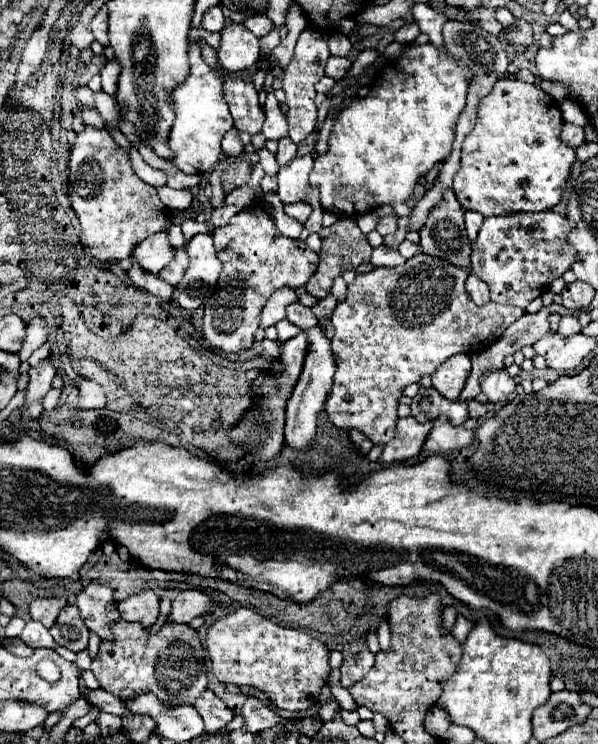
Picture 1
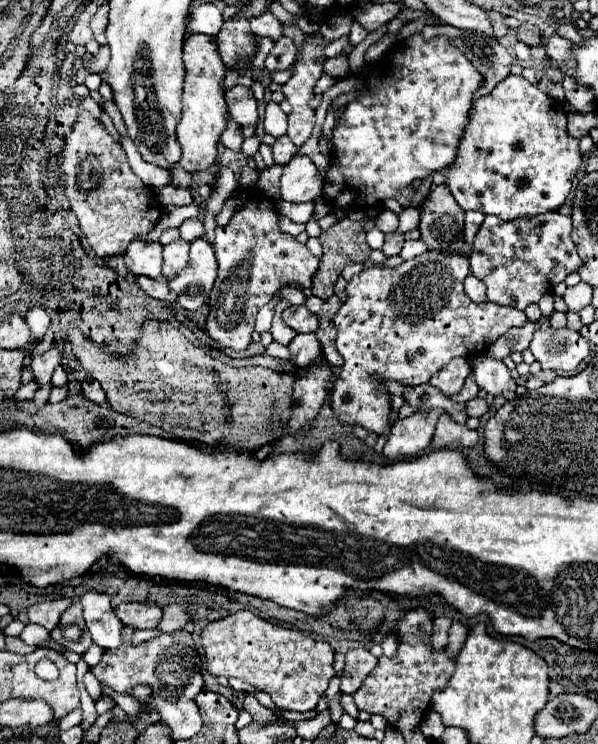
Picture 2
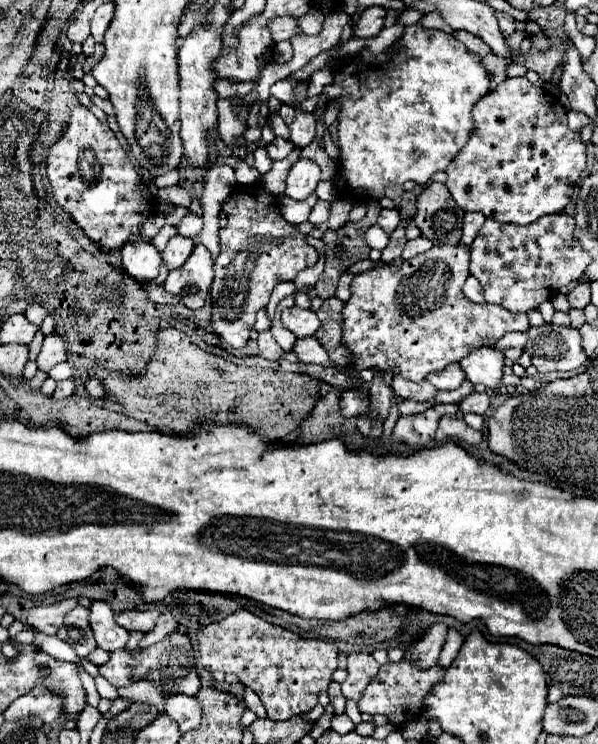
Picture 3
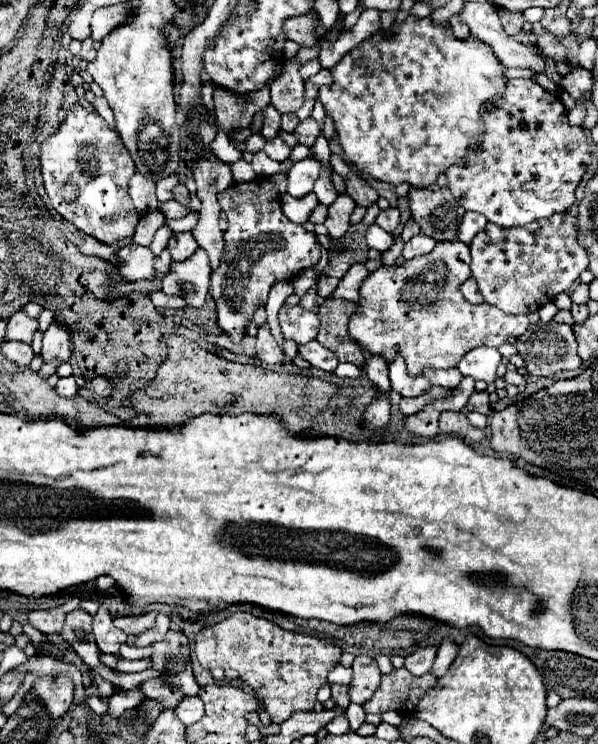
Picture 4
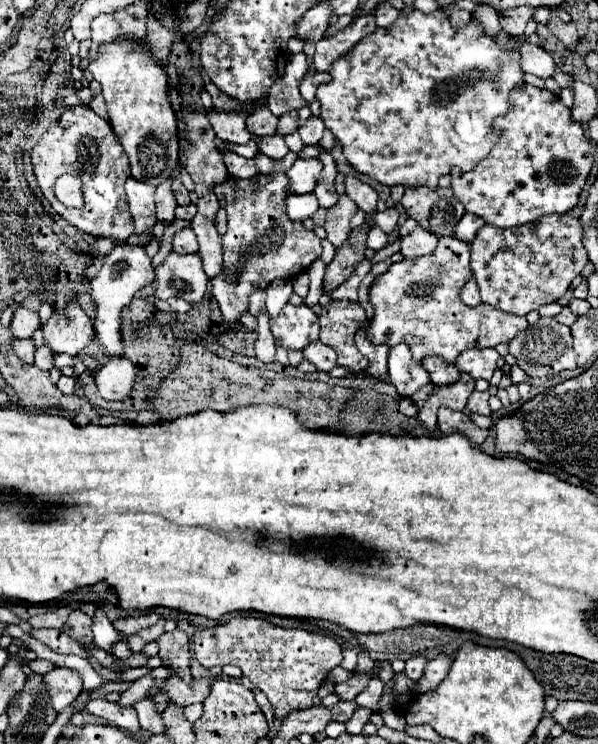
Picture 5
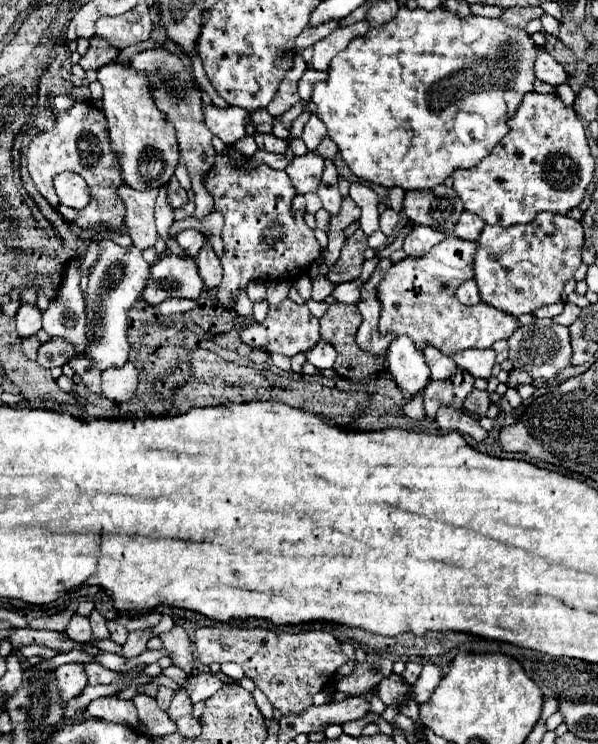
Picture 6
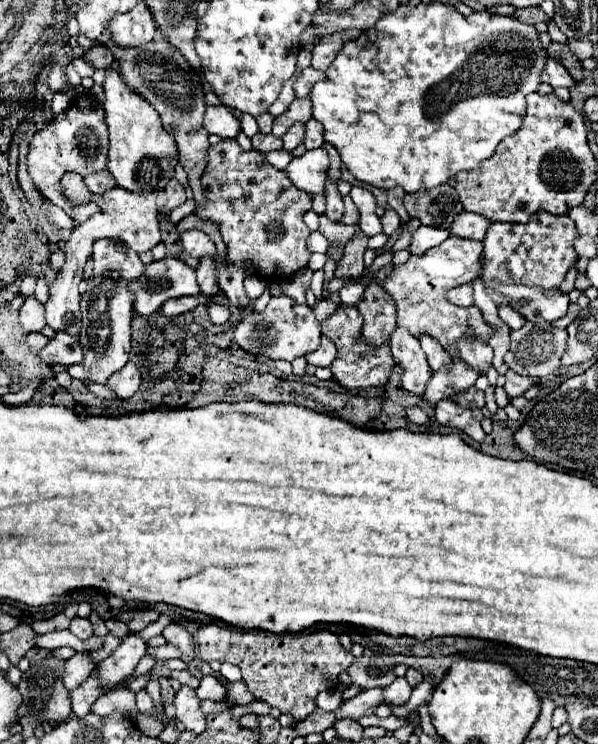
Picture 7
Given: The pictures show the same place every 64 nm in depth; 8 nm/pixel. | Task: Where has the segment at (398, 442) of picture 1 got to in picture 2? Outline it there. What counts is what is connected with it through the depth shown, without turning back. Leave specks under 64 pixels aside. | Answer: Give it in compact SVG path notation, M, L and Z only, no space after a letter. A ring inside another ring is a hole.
M436 408L430 412L416 412L408 418L398 418L392 426L390 438L384 446L384 456L388 460L400 460L406 456L414 456L422 450L426 450L432 442L434 428L438 422L438 416L444 410Z

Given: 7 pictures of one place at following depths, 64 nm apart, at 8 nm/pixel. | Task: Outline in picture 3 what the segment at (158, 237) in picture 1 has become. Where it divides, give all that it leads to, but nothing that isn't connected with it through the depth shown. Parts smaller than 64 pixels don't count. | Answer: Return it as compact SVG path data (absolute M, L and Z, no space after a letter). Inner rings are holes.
M128 242L122 250L124 272L134 280L154 280L158 276L158 266L162 256L152 244Z

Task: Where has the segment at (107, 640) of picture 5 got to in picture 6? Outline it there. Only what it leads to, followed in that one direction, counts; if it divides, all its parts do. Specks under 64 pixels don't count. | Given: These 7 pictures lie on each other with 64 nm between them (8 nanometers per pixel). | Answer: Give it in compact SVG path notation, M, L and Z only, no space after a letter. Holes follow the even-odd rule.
M96 610L90 614L90 622L92 622L92 634L94 634L94 638L110 638L110 632L106 628L106 620Z

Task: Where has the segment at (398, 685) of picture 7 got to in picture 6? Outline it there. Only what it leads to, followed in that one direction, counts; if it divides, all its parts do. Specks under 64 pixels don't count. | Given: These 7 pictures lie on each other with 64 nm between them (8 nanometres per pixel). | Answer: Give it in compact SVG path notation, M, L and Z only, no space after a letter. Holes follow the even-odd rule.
M392 674L378 684L378 694L386 706L400 706L410 696L410 684L406 684L402 676Z

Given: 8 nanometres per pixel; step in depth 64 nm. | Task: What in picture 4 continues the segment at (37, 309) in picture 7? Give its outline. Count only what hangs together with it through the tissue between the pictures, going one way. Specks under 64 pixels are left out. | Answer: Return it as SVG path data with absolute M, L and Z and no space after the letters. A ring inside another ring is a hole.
M20 310L10 316L8 328L6 328L6 340L20 340L30 344L36 330L38 330L38 320L30 318L24 310Z

